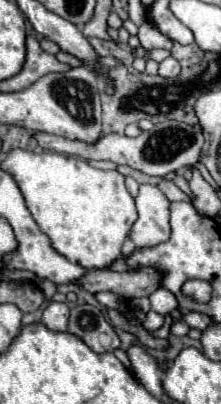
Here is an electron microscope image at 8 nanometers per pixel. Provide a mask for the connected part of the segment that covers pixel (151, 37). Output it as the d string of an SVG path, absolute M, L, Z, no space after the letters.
M143 23L139 27L137 37L143 49L171 49L173 47L173 41L167 35L161 35L161 31L157 31L157 27L153 27L151 23Z

